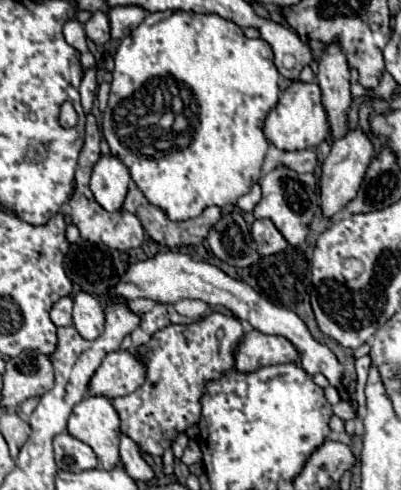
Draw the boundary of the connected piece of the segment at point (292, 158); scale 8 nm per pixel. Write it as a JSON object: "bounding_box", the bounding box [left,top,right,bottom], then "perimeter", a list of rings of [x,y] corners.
{"bounding_box":[281,149,317,173],"perimeter":[[[313,149],[285,151],[281,157],[281,165],[291,167],[293,171],[299,171],[299,173],[313,173],[313,169],[317,165],[317,155]]]}

